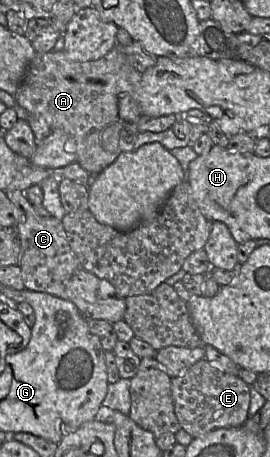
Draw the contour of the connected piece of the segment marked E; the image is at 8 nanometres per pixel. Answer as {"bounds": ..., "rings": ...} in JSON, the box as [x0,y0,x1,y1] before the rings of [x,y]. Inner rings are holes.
{"bounds":[171,359,250,438],"rings":[[[202,359],[172,378],[171,392],[175,415],[193,438],[218,428],[240,427],[248,419],[250,386],[236,375],[224,372]]]}

